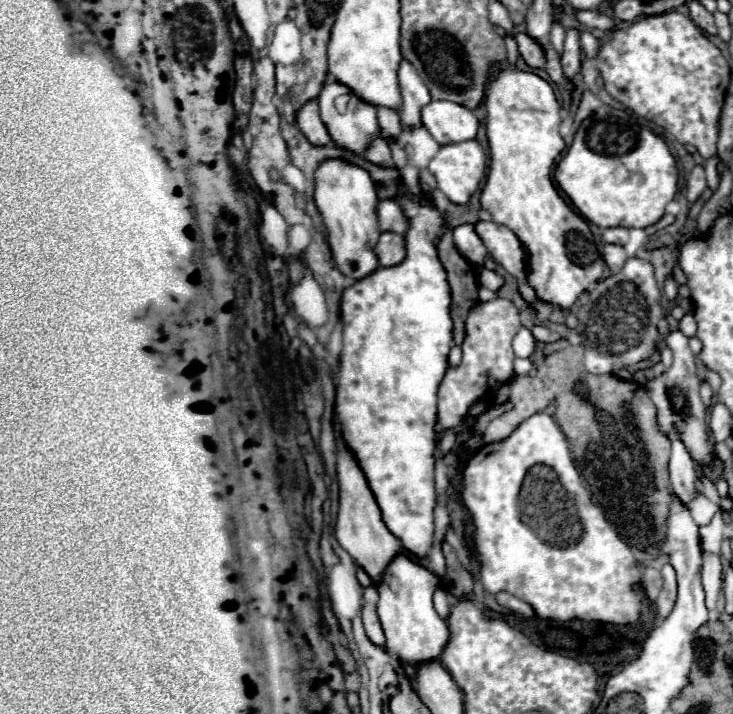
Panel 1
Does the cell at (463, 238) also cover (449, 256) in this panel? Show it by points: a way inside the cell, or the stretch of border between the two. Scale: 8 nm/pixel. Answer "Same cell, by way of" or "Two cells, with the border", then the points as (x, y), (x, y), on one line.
Two cells, with the border (453, 229), (453, 243), (456, 245), (458, 252), (460, 252), (460, 254), (477, 270)

